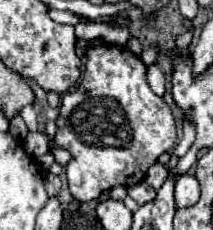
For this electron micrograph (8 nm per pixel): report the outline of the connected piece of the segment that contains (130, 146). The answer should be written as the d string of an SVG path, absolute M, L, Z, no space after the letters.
M98 45L86 53L84 71L80 77L80 85L76 91L66 93L62 97L60 115L58 115L58 131L54 137L56 147L64 147L72 153L72 159L66 167L66 177L70 185L70 193L76 201L86 203L98 199L104 191L112 187L130 187L140 183L146 177L146 171L158 161L158 157L170 151L176 145L176 121L170 107L158 97L148 85L148 67L142 63L138 55L128 51L126 47L116 45Z

